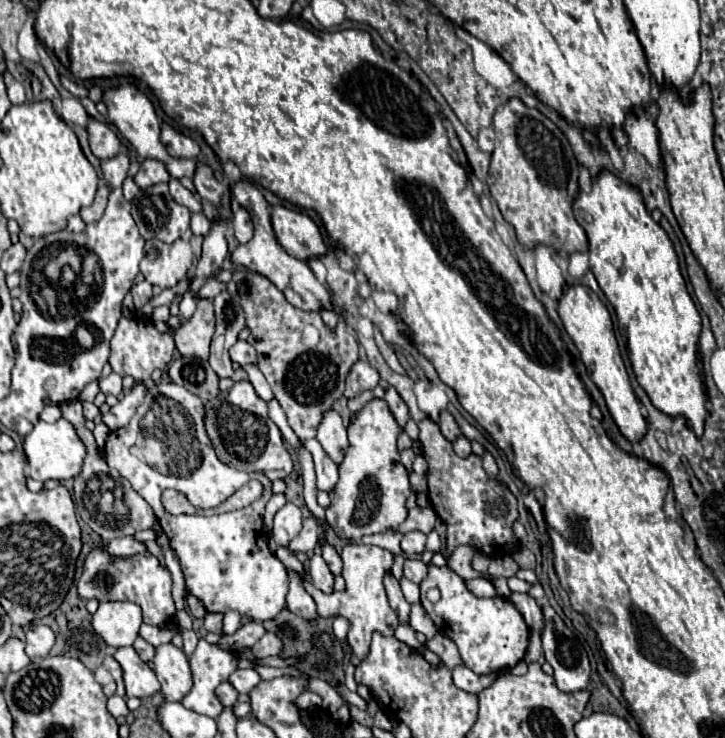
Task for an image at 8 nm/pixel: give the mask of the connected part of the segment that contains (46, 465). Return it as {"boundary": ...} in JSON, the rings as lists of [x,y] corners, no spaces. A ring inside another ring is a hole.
{"boundary":[[[62,417],[54,423],[38,421],[34,425],[34,429],[24,437],[24,453],[26,453],[28,465],[30,465],[32,479],[66,481],[66,479],[76,477],[82,471],[82,461],[86,457],[86,445],[82,443],[76,427]]]}

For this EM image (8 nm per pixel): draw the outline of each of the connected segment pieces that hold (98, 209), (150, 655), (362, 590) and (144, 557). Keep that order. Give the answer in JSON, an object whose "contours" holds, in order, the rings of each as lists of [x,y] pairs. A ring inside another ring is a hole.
{"contours":[[[[102,179],[100,185],[98,185],[98,193],[96,193],[94,203],[92,203],[90,207],[84,207],[84,209],[80,211],[80,217],[82,217],[86,223],[94,223],[94,221],[98,221],[98,219],[102,217],[102,213],[104,213],[104,209],[106,209],[108,193],[110,193],[110,185],[108,185],[108,181]]],[[[138,637],[138,641],[134,643],[134,649],[136,649],[136,653],[140,655],[140,659],[142,659],[144,663],[150,663],[150,661],[154,659],[156,649],[154,649],[150,643],[146,643],[142,637]]],[[[358,543],[344,545],[344,549],[342,549],[342,563],[344,563],[342,577],[346,581],[346,589],[344,591],[334,591],[334,593],[318,591],[306,579],[302,563],[295,555],[290,553],[288,548],[278,547],[276,556],[287,569],[300,573],[304,588],[316,601],[320,617],[336,617],[336,615],[340,615],[340,617],[346,617],[350,621],[348,641],[350,641],[352,651],[358,657],[358,661],[364,661],[368,657],[370,641],[372,641],[374,631],[380,631],[384,637],[394,635],[394,631],[398,627],[398,615],[390,609],[388,597],[386,597],[386,587],[384,587],[384,579],[392,571],[392,565],[394,565],[394,555],[390,551],[380,549],[376,545],[358,545]]],[[[104,545],[92,549],[84,559],[84,569],[82,569],[82,575],[80,575],[78,583],[76,583],[76,593],[78,593],[78,599],[82,599],[82,601],[90,601],[90,599],[96,599],[98,603],[132,601],[132,603],[140,605],[144,623],[148,623],[148,625],[170,623],[174,619],[174,615],[176,615],[176,607],[174,607],[174,601],[172,601],[172,577],[170,577],[170,571],[150,553],[142,553],[142,555],[134,555],[134,557],[112,557],[106,551]]]]}

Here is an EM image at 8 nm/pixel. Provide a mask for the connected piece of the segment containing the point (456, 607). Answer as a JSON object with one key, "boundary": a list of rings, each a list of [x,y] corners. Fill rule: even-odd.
{"boundary":[[[428,565],[428,575],[420,583],[420,593],[422,593],[422,607],[434,621],[436,629],[456,643],[464,659],[464,665],[474,673],[488,675],[494,671],[512,669],[518,661],[524,659],[530,631],[524,623],[524,617],[516,611],[516,607],[508,599],[504,597],[480,599],[466,589],[464,579],[460,579],[454,571],[450,571],[448,567],[438,569],[434,565]],[[430,587],[440,589],[442,599],[438,603],[430,603],[426,599],[426,591]]]}

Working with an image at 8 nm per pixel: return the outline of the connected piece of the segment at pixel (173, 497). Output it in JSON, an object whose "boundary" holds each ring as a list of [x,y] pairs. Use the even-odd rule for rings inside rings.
{"boundary":[[[166,489],[166,491],[162,493],[162,503],[166,505],[166,511],[170,511],[170,513],[174,513],[174,515],[178,515],[178,513],[194,513],[194,511],[208,515],[208,511],[194,509],[194,505],[184,497],[184,493],[174,491],[174,489]]]}

